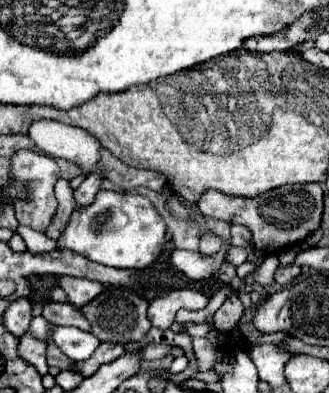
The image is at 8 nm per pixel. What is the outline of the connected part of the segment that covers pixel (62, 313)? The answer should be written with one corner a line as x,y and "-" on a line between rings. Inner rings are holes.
48,302
44,304
42,316
52,322
52,324
60,324
60,326
76,326
80,330
90,330
88,320
80,314
80,310
76,306
72,306
70,302

